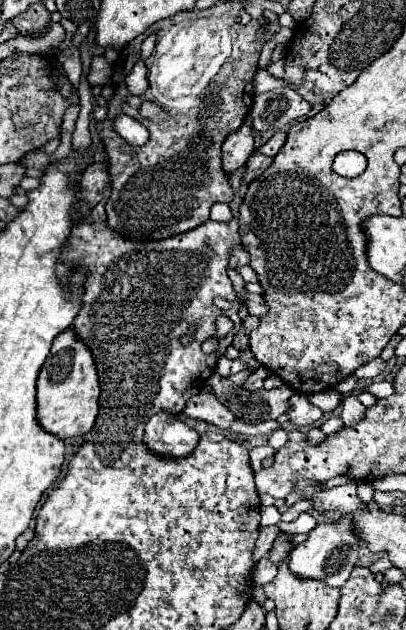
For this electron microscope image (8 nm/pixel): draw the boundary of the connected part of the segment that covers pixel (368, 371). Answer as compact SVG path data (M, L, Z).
M378 357L372 360L372 362L364 364L362 368L358 368L358 370L354 372L354 376L356 376L356 378L374 378L374 376L378 376L378 374L384 372L383 369L385 366L386 362Z

